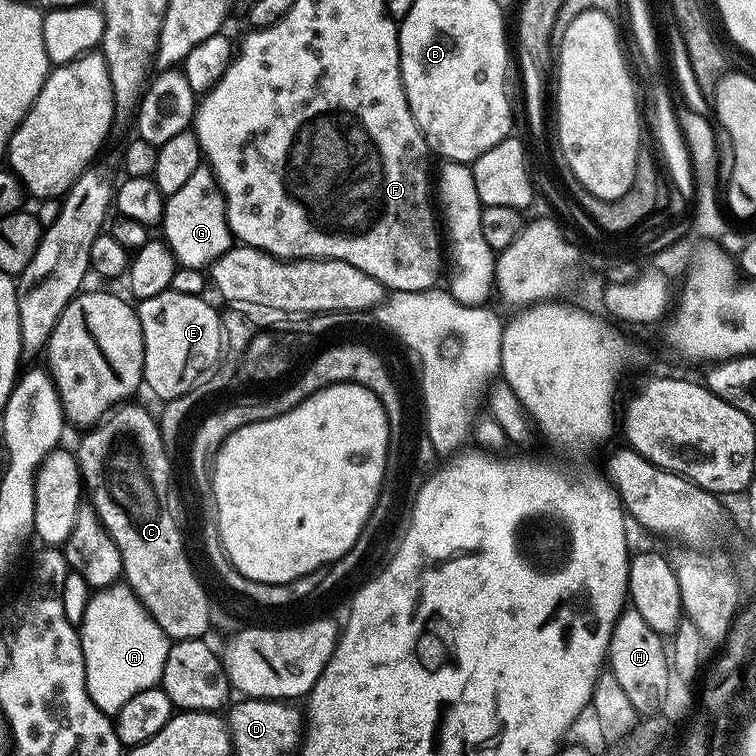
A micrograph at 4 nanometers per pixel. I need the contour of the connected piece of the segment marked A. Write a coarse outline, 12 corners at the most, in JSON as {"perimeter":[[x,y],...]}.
{"perimeter":[[127,583],[92,594],[86,690],[114,714],[159,685],[170,637]]}

